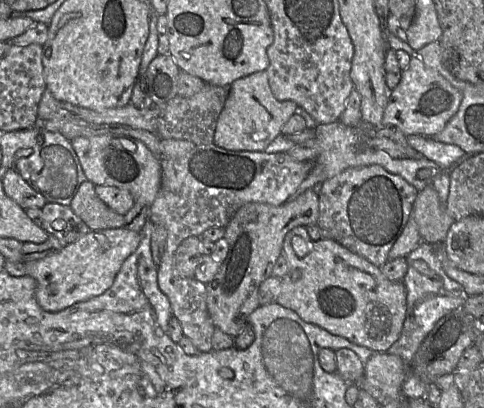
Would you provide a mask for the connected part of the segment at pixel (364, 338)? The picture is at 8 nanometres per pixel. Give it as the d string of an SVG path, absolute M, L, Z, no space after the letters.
M297 226L285 235L282 254L288 265L288 274L282 278L280 292L275 299L277 304L293 310L304 322L317 325L374 353L387 353L398 341L406 317L406 289L403 282L387 279L381 268L334 240L321 238L313 241L304 226Z

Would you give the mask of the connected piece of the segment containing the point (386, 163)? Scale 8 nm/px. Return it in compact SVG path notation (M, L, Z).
M335 121L328 124L319 124L315 128L314 140L319 147L319 155L314 163L312 170L307 178L299 186L298 194L303 193L307 189L320 186L325 180L341 173L348 168L364 167L369 165L379 165L388 172L402 177L410 185L414 186L418 192L421 192L427 185L431 184L431 180L421 181L417 178L417 172L423 168L431 168L434 174L441 171L438 164L423 159L395 159L381 150L374 150L365 146L367 140L363 135L363 131L359 127L349 127Z

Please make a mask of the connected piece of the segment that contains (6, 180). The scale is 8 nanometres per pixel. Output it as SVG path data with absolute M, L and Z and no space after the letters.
M13 168L1 173L1 180L6 195L24 210L41 209L47 203L46 199L37 193Z

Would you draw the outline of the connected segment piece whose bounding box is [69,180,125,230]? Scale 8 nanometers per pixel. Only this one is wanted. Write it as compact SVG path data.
M85 180L73 197L70 208L91 230L121 228L124 215L109 208L96 194L95 185Z

